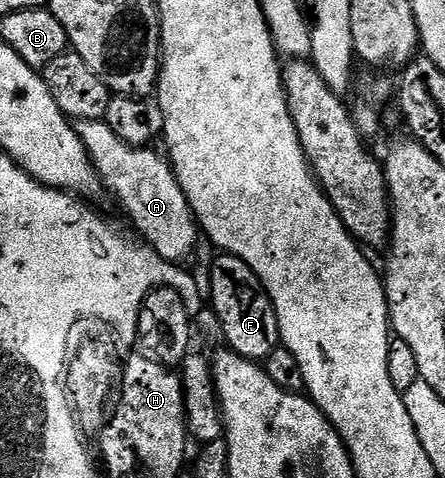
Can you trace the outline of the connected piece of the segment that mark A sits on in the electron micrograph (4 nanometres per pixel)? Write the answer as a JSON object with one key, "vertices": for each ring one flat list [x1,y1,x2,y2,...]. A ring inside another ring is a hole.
{"vertices":[[105,120,83,121,76,130,105,192,110,192,122,204,123,211,138,228,137,236,155,253,160,254,163,261,189,262,198,248,200,230,169,162,163,156,157,157,153,148,132,149,116,139,116,135,112,135,112,131,106,126]]}

